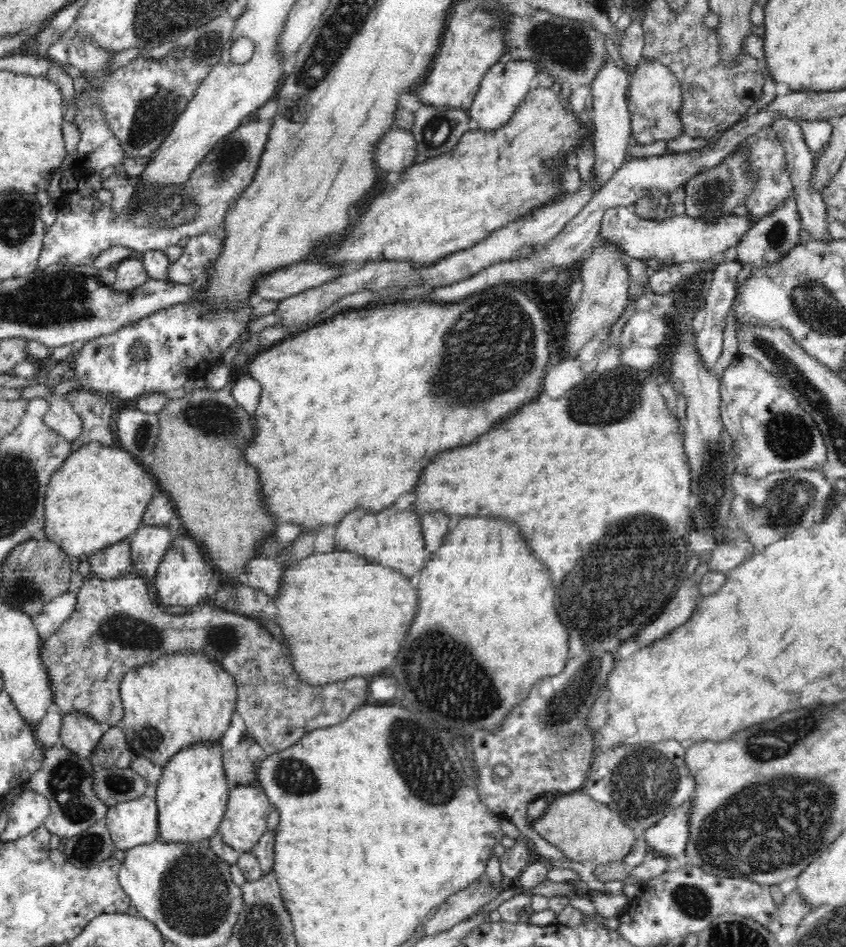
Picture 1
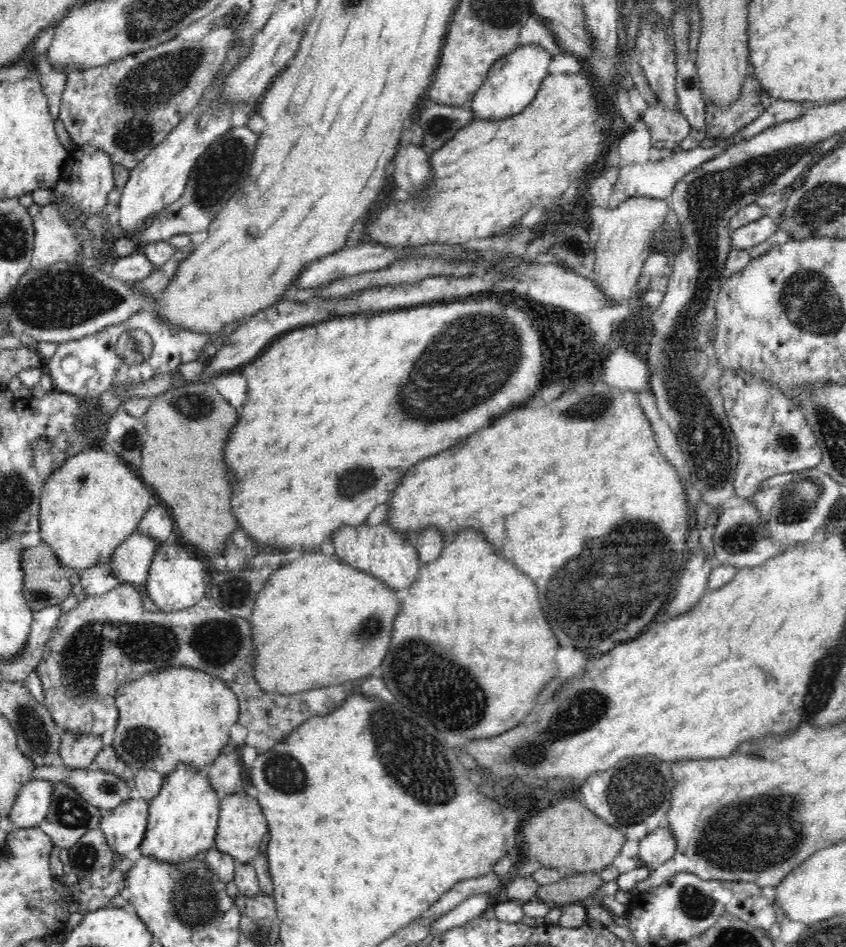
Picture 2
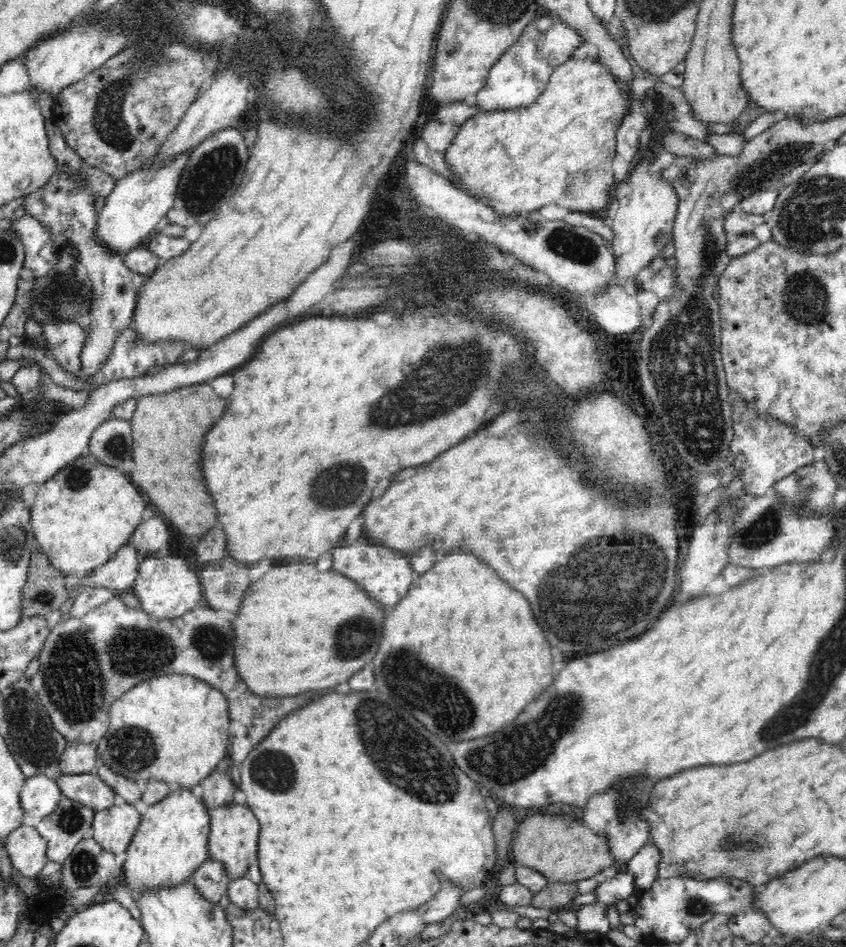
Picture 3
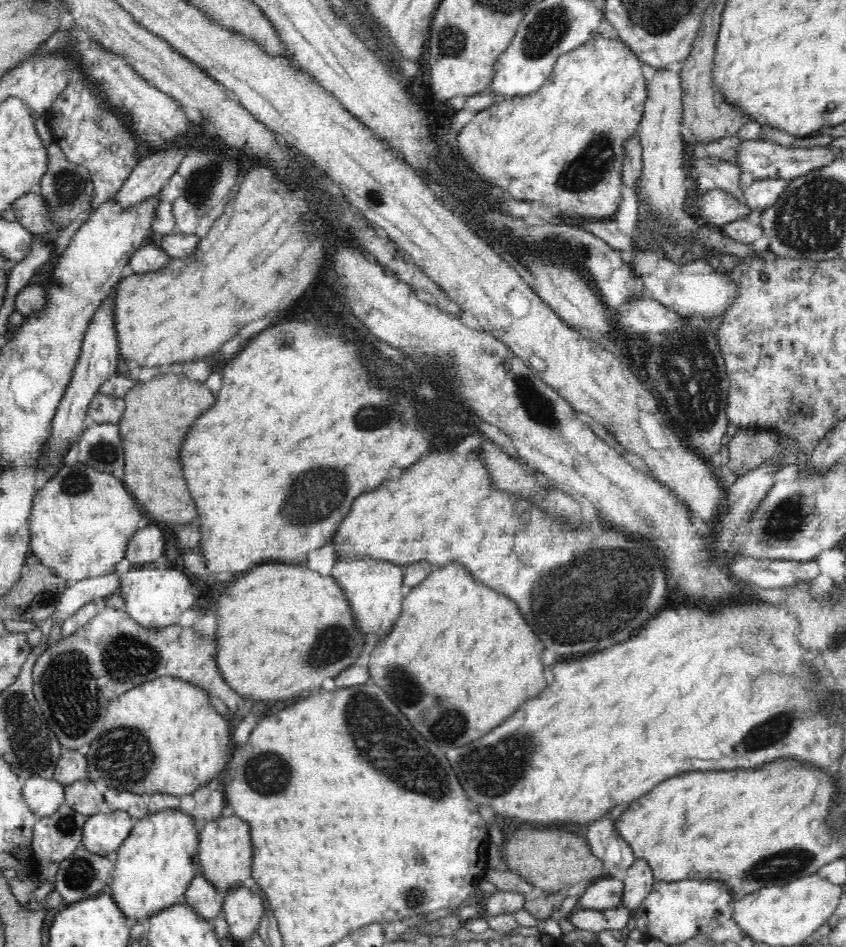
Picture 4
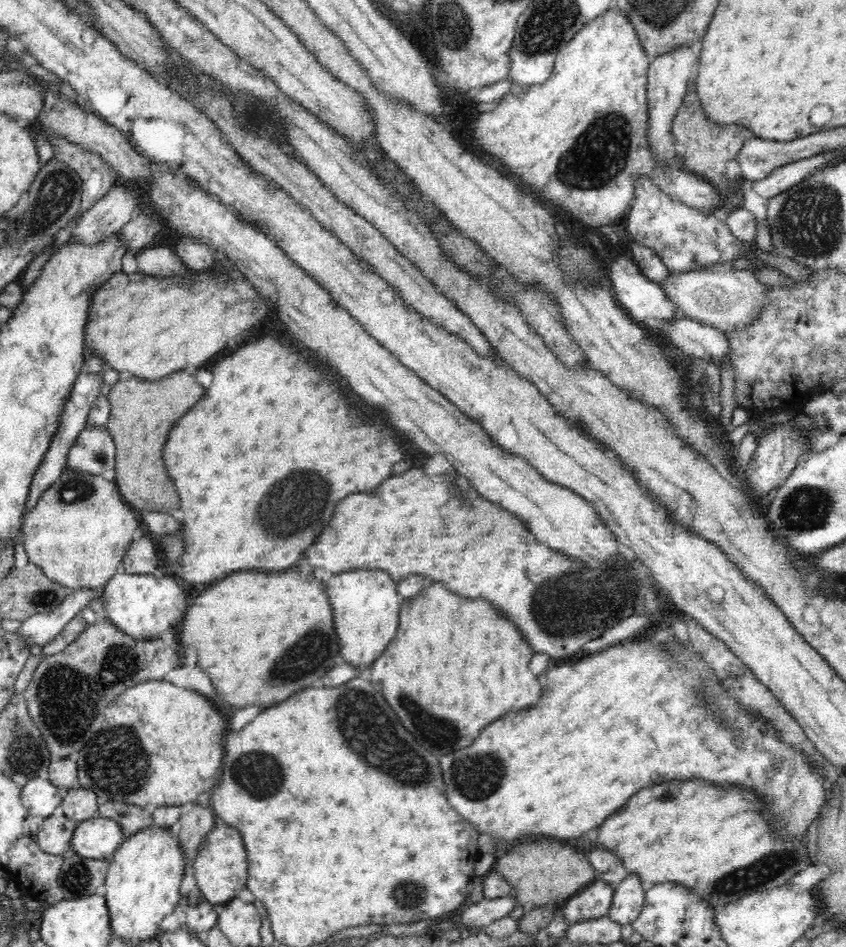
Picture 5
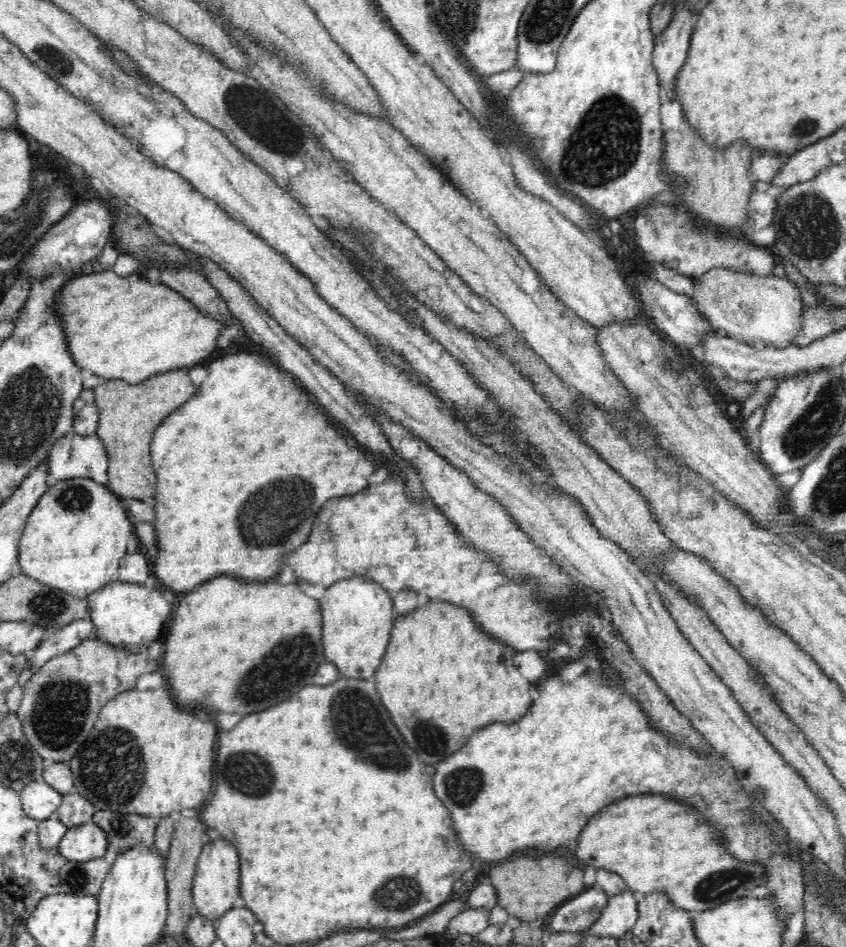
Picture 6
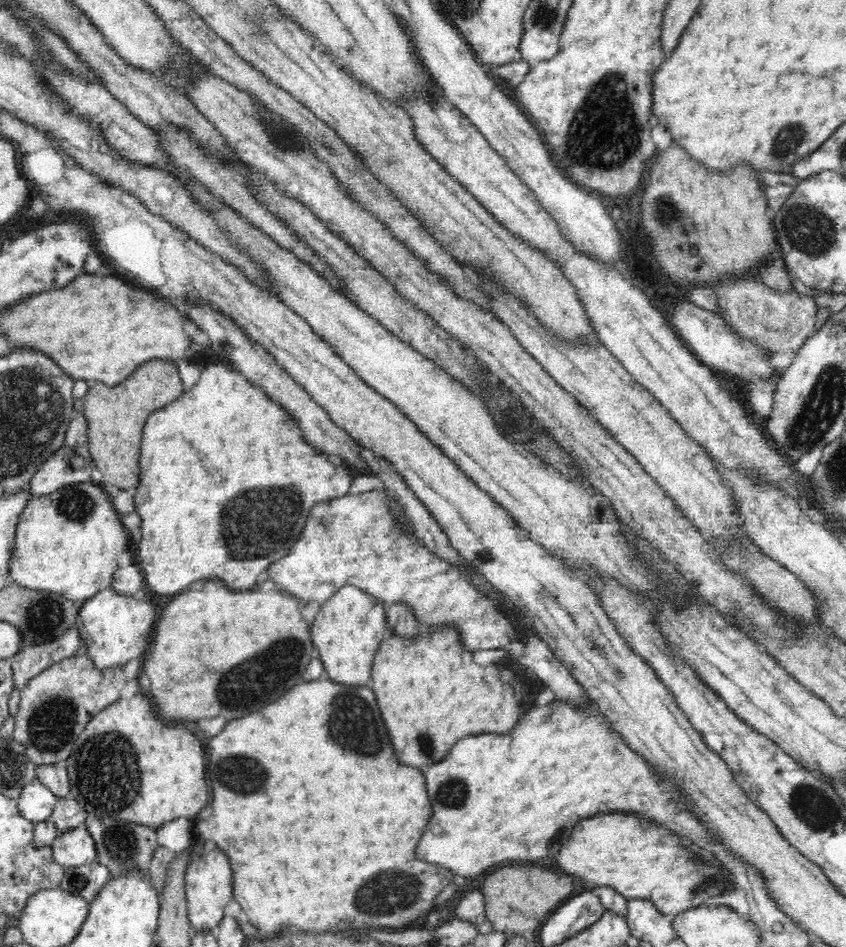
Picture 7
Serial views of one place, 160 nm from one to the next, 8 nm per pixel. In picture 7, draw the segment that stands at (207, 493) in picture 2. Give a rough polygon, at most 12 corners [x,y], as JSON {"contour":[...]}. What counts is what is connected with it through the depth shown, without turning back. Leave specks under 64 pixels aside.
{"contour":[[154,360],[124,382],[93,379],[88,446],[105,481],[141,484],[142,432],[185,393],[179,367]]}

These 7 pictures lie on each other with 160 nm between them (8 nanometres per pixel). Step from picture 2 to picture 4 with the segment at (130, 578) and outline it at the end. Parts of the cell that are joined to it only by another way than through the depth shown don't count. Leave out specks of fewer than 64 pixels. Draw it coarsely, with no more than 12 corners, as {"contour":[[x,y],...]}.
{"contour":[[122,574],[85,578],[67,586],[52,625],[87,602],[114,594]]}

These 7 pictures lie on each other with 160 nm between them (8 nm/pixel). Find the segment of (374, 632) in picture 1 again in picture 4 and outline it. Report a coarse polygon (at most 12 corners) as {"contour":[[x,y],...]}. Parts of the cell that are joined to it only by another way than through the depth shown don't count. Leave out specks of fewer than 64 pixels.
{"contour":[[306,564],[220,596],[218,667],[280,703],[371,641],[342,585]]}

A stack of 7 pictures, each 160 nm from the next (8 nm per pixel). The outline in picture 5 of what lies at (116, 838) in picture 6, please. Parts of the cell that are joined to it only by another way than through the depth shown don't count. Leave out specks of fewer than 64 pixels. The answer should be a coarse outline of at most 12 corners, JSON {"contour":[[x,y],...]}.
{"contour":[[99,805],[100,816],[124,829],[124,840],[153,824],[154,806]]}

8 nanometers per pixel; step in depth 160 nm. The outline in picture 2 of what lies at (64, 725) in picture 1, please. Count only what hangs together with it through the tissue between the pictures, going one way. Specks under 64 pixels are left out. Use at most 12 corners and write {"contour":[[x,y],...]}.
{"contour":[[61,731],[58,754],[90,768],[102,747],[94,733]]}

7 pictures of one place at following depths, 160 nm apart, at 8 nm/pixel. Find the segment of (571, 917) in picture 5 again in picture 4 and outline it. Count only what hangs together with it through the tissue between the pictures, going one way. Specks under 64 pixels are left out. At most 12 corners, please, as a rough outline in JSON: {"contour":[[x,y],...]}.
{"contour":[[598,878],[577,907],[608,910],[622,905],[624,881]]}

